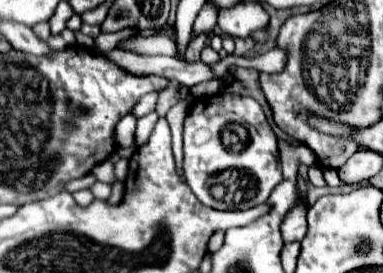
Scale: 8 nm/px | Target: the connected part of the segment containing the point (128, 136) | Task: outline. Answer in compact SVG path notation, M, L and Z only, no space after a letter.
M126 114L126 116L116 124L116 144L118 144L120 148L136 146L134 132L136 132L136 118L134 118L132 114Z

